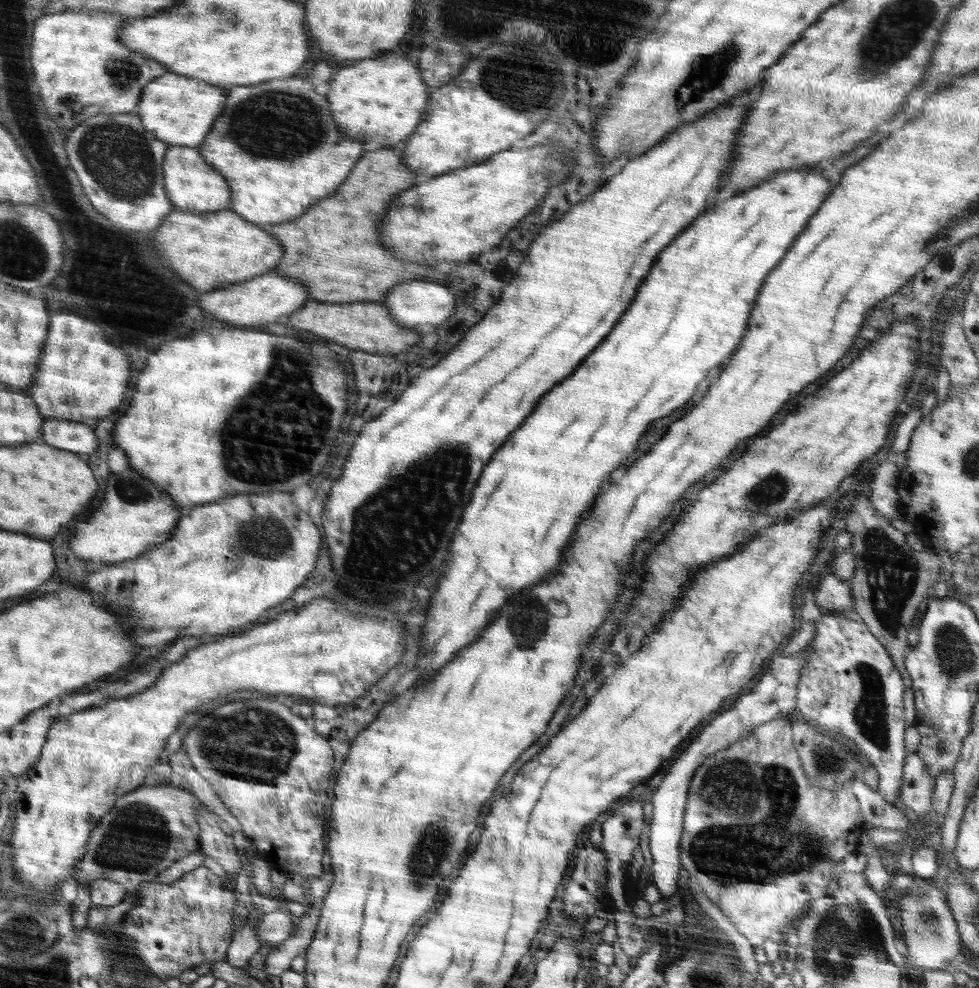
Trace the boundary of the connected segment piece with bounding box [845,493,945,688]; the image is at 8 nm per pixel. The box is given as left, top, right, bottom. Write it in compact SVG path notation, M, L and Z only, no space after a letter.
M859 494L852 502L852 509L845 518L845 530L853 534L850 547L852 551L856 549L856 568L851 580L852 599L854 606L852 608L862 617L864 624L870 632L883 644L888 652L896 670L902 677L904 686L910 688L912 680L905 666L907 651L910 650L906 635L912 628L912 623L917 620L916 612L920 602L926 597L932 597L934 584L944 582L942 577L942 560L933 550L928 549L924 552L918 552L906 543L906 534L891 526L891 522L883 518L870 502L868 494Z

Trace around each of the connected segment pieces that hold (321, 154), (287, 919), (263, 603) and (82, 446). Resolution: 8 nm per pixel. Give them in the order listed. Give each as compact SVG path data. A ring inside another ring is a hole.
M292 77L228 88L223 112L197 148L204 161L228 181L232 195L229 208L263 227L298 218L318 200L332 196L364 154L362 141L338 132L326 96L314 92L312 82Z
M282 909L262 913L254 925L254 934L261 945L277 946L291 936L292 930L294 930L294 923L290 913Z
M272 492L272 494L248 494L248 496L229 496L224 500L208 503L199 507L193 507L190 512L181 517L174 528L174 534L170 540L164 540L160 544L156 544L144 555L140 555L138 559L126 560L116 564L100 564L94 567L90 575L85 576L86 584L84 588L88 588L92 594L100 594L106 602L110 602L112 606L116 604L116 615L124 616L124 620L130 620L134 624L138 624L138 628L144 630L154 630L154 628L186 628L186 636L194 637L210 634L221 638L227 636L234 630L246 630L251 625L259 623L265 618L266 610L277 604L286 604L288 598L292 598L292 594L304 584L304 580L308 578L308 574L314 570L316 566L316 558L320 554L320 546L323 545L323 533L310 520L306 512L300 509L292 500L292 495L287 492Z
M46 418L42 424L40 442L70 452L94 454L98 450L98 438L92 428L81 422Z

